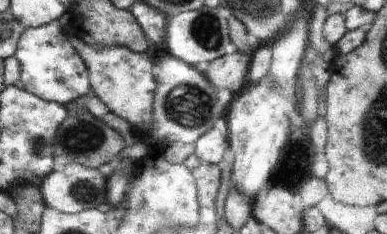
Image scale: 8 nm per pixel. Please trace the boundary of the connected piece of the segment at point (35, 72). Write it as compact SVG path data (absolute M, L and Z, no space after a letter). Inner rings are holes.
M58 22L24 28L16 59L22 69L20 87L48 102L66 106L91 93L85 61L77 53Z

